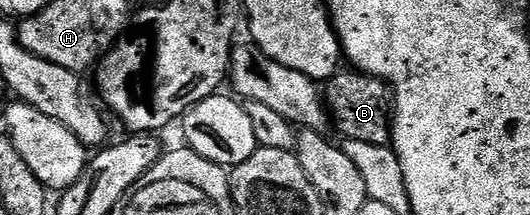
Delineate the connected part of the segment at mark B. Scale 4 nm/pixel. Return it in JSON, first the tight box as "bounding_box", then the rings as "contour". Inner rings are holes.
{"bounding_box":[323,69,391,146],"contour":[[[356,69],[338,70],[323,87],[323,102],[332,126],[342,140],[367,141],[367,145],[390,146],[391,91],[385,80]]]}

